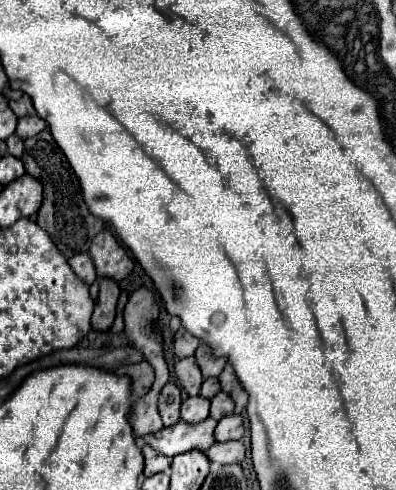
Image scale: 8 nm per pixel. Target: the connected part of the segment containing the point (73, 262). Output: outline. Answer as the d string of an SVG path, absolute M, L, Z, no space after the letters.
M77 253L75 257L69 259L69 265L75 269L75 273L77 273L83 281L87 281L87 283L93 283L93 281L95 281L95 277L97 277L97 275L95 275L95 265L93 265L89 253Z

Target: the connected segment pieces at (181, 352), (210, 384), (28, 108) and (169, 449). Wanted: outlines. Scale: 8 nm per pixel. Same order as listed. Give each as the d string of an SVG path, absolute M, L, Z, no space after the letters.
M183 327L177 329L175 341L173 341L173 353L175 353L175 357L183 359L183 357L193 355L195 349L197 349L197 345L199 345L199 339L197 337L193 337L191 333L187 333Z
M209 377L209 379L203 381L203 387L201 387L201 395L203 395L203 397L211 399L211 397L215 397L219 391L221 391L221 385L219 385L219 379L217 379L217 377Z
M23 95L23 97L17 99L17 101L11 101L9 105L11 105L11 109L15 111L17 117L25 117L25 115L33 115L33 113L35 113L33 103L31 103L31 97L27 97L27 95Z
M209 417L199 425L191 425L187 421L179 421L171 427L163 427L159 433L145 435L143 439L161 455L175 457L179 453L187 453L191 449L207 451L215 443L215 425L217 421Z

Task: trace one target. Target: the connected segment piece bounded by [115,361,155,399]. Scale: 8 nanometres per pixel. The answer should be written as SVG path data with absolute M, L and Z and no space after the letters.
M147 361L137 363L137 365L121 365L119 369L115 369L115 373L117 375L127 373L133 379L133 399L147 395L153 385L153 379L155 379L155 373Z

